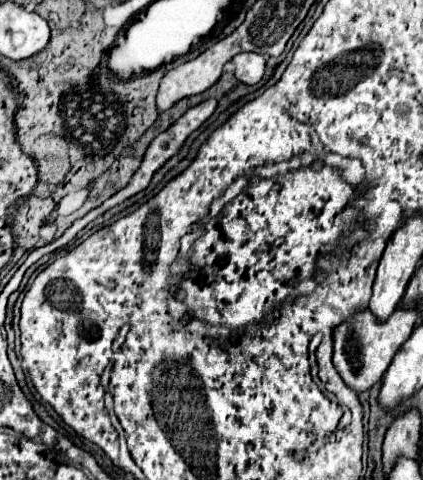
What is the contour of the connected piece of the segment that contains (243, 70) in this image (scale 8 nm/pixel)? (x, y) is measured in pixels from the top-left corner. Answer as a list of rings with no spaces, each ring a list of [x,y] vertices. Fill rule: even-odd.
[[[255,52],[237,54],[233,58],[235,76],[237,76],[237,80],[241,80],[247,86],[261,82],[261,78],[265,74],[265,64],[267,64],[267,58],[261,54],[255,54]]]

